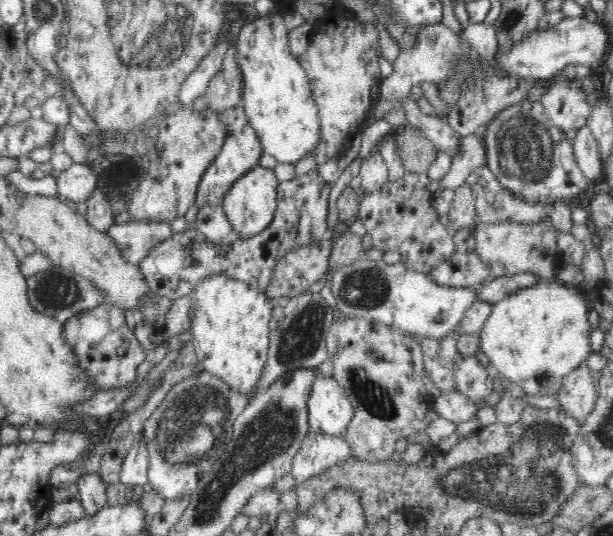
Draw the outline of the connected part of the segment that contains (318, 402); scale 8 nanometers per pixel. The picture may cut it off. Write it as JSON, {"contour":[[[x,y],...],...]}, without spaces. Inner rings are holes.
{"contour":[[[319,373],[314,380],[314,386],[310,392],[307,403],[308,415],[309,415],[309,425],[310,432],[312,433],[322,433],[326,435],[339,436],[342,437],[348,426],[354,417],[354,408],[349,402],[349,398],[346,396],[346,391],[336,382],[336,379],[332,377],[324,377],[322,373]]]}

